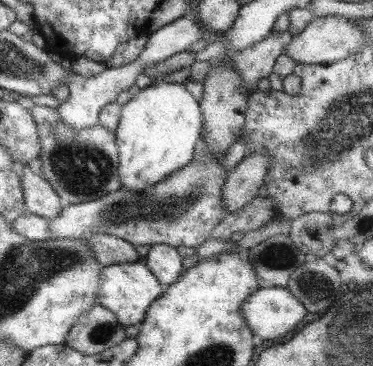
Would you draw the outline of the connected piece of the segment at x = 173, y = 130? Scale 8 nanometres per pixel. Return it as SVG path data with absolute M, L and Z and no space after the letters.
M156 80L154 84L140 90L130 97L120 107L119 122L114 131L118 154L118 176L120 184L126 191L139 192L156 184L158 180L164 181L170 172L176 172L188 165L194 146L201 136L201 112L199 101L196 101L182 84Z

